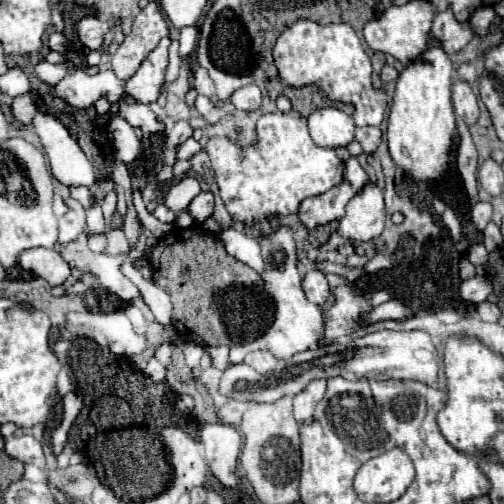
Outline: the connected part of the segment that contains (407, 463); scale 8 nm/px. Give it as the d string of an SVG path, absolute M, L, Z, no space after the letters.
M391 449L369 459L355 475L355 493L363 501L391 503L399 499L415 477L413 463L403 449Z

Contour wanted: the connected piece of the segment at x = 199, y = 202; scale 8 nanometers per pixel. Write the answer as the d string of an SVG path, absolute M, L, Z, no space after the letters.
M201 191L193 201L191 205L187 207L191 217L197 221L197 223L203 223L207 217L211 217L213 213L213 193L211 191Z

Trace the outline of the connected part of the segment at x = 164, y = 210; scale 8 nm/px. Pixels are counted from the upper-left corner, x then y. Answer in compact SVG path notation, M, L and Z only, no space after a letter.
M163 203L157 205L157 209L153 211L153 215L155 215L161 223L175 223L175 219L177 219L177 213L171 211L169 207L165 207Z

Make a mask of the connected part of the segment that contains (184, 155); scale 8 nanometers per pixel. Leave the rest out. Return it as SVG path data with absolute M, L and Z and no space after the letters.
M189 137L185 143L177 145L177 159L191 159L199 151L201 151L199 141L195 141L193 137Z

